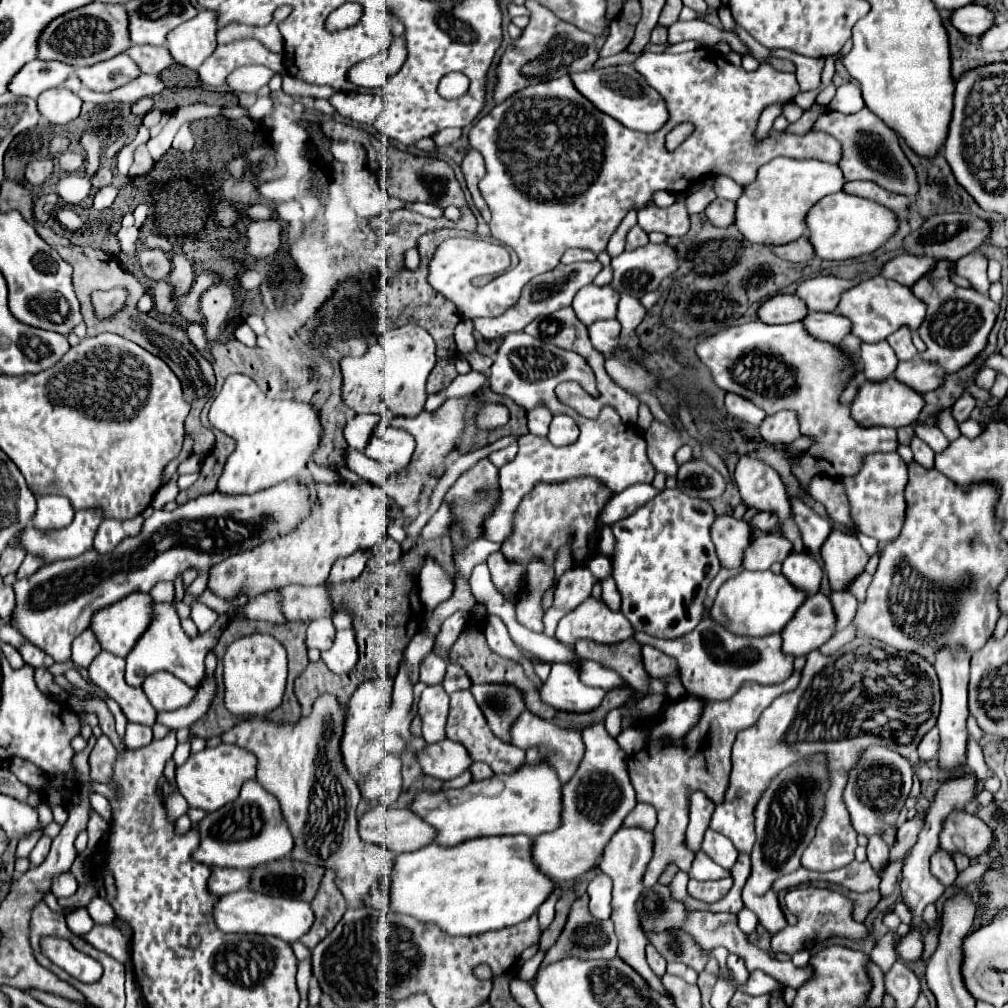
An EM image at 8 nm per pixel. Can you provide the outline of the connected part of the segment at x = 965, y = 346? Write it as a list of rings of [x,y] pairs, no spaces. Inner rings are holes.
[[[937,261],[937,267],[925,275],[925,279],[911,285],[913,295],[927,305],[927,315],[919,327],[919,337],[925,341],[927,351],[919,353],[921,359],[929,363],[937,363],[945,371],[957,371],[971,363],[985,347],[987,335],[995,323],[999,313],[999,305],[989,299],[989,295],[979,291],[967,291],[953,283],[955,263],[953,261]]]

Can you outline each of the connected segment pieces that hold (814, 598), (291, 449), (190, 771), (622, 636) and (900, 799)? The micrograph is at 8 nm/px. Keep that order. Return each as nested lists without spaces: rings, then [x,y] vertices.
[[[821,593],[811,595],[797,609],[795,617],[783,627],[781,651],[791,657],[809,655],[833,635],[833,627],[835,615],[829,597]]]
[[[241,373],[225,379],[223,389],[209,409],[209,421],[213,427],[237,441],[237,447],[227,457],[217,485],[217,491],[223,495],[257,493],[299,475],[321,439],[317,411],[311,405],[271,399],[253,379]]]
[[[221,743],[217,747],[205,747],[203,751],[189,755],[189,759],[175,769],[177,791],[187,799],[189,807],[197,807],[211,813],[237,799],[241,785],[255,777],[255,765],[257,759],[237,745]]]
[[[589,597],[577,609],[567,613],[557,627],[555,637],[573,645],[577,639],[591,639],[597,643],[619,643],[633,635],[631,623],[619,611],[611,611],[601,599]]]
[[[879,745],[865,749],[861,761],[849,773],[849,783],[845,787],[845,803],[857,833],[865,837],[881,835],[889,845],[893,845],[893,835],[897,833],[895,823],[909,791],[911,791],[911,765],[905,757]]]

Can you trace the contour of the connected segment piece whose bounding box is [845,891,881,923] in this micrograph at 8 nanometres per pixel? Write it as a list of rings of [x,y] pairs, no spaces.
[[[845,891],[845,895],[849,899],[855,901],[855,909],[853,909],[853,919],[857,923],[863,923],[865,917],[875,909],[875,905],[879,903],[879,891],[869,891],[869,893],[853,893],[853,891]]]

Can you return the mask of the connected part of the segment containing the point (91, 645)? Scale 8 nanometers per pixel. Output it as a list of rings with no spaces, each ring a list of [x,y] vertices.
[[[85,629],[71,647],[71,663],[79,669],[87,669],[89,663],[95,659],[95,655],[101,653],[101,645],[99,641],[93,637],[93,633],[89,629]]]

